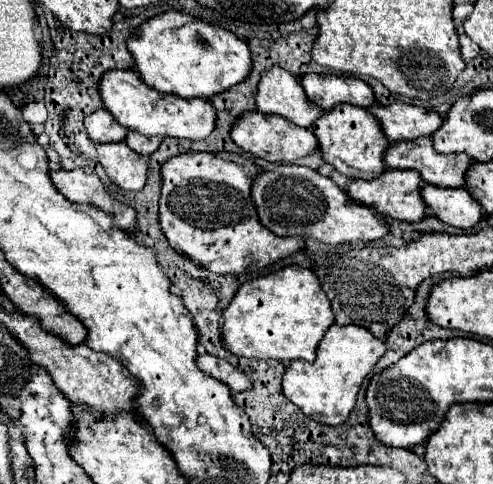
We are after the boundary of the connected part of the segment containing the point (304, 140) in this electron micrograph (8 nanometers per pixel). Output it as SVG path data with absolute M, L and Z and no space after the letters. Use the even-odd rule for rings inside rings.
M260 112L242 116L232 128L232 140L244 152L252 152L254 156L276 164L294 164L298 158L304 158L318 148L318 140L308 128L300 128L280 116L264 116Z

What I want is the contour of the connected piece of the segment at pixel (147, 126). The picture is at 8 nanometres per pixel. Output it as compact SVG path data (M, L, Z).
M108 70L100 80L100 96L104 108L116 116L128 130L144 136L172 136L186 140L204 140L216 126L216 110L208 100L184 100L160 94L144 84L138 70Z

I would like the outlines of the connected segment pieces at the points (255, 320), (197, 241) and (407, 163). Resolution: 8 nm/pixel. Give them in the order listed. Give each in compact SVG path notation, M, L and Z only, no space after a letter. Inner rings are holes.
M286 266L284 270L244 282L238 288L222 314L222 340L236 356L278 360L282 364L290 364L292 360L312 362L316 346L332 324L332 306L318 276L308 268Z
M230 152L180 154L162 168L160 226L170 246L216 274L246 274L304 248L304 238L280 238L258 220L250 188L258 168Z
M420 138L420 140L410 140L410 142L394 142L390 144L388 152L384 154L384 162L388 168L400 168L400 170L418 170L422 180L434 186L444 186L444 188L460 188L466 184L464 176L474 162L472 158L464 154L440 154L432 146L432 138Z

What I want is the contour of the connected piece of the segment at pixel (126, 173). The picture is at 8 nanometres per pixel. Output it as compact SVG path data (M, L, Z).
M126 142L98 144L100 164L108 178L122 190L140 190L146 184L148 160L128 148Z

